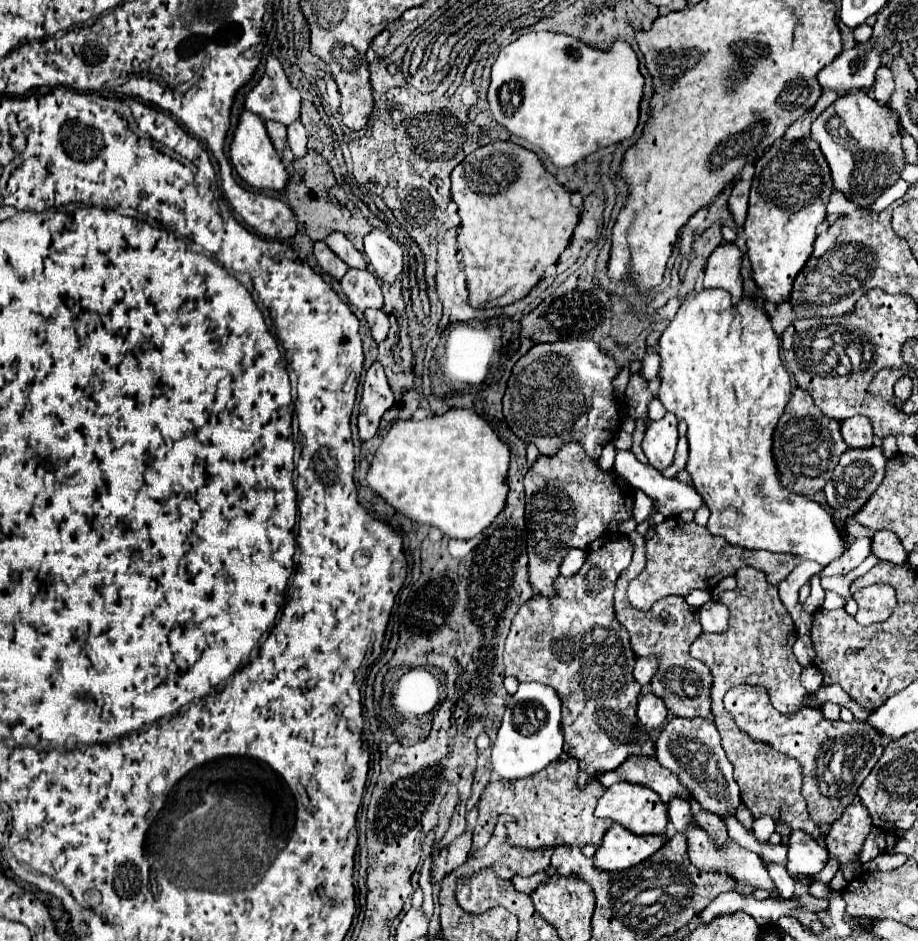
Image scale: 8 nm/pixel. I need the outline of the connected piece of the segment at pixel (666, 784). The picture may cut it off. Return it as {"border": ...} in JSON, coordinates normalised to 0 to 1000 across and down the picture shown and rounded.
{"border":[[[686,803],[680,808],[671,818],[664,818],[656,825],[656,835],[662,837],[671,831],[686,831],[686,833],[699,833],[719,844],[723,852],[728,852],[734,846],[741,846],[749,850],[754,844],[745,840],[739,831],[739,827],[730,820],[723,818],[712,803]]]}

